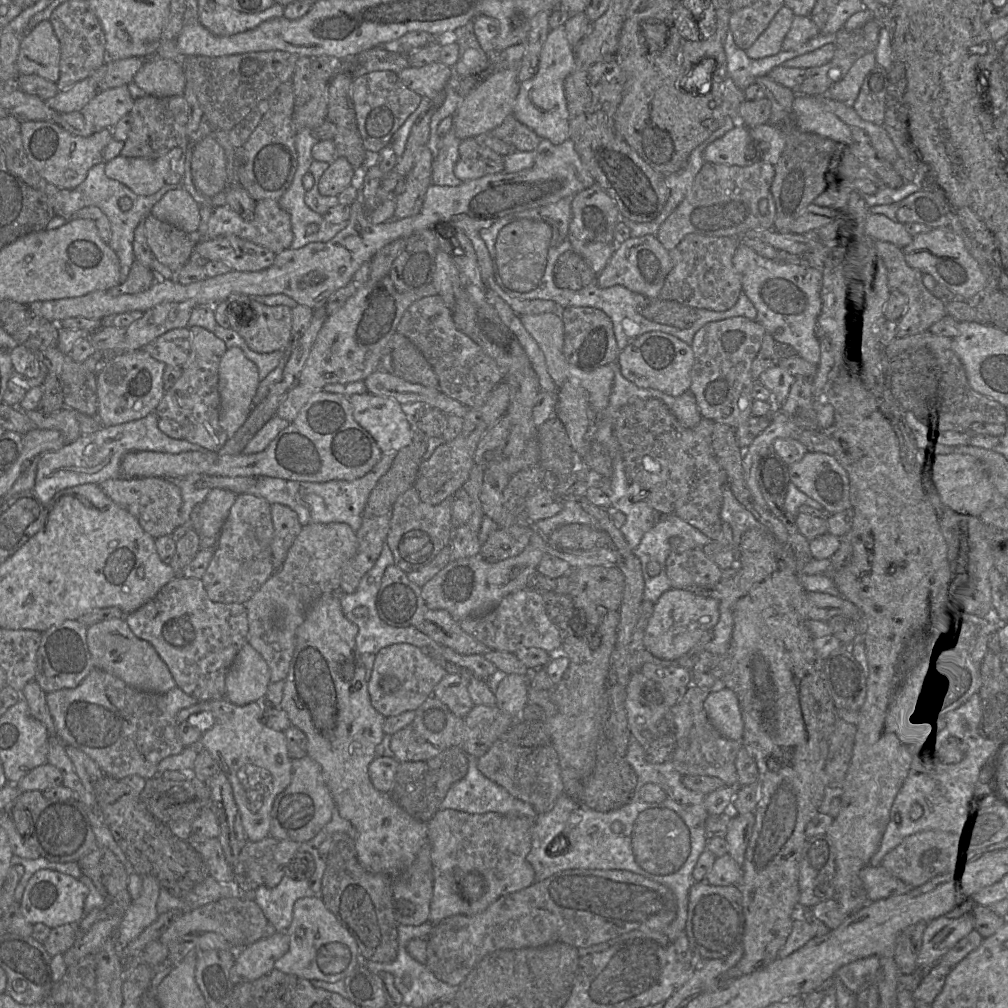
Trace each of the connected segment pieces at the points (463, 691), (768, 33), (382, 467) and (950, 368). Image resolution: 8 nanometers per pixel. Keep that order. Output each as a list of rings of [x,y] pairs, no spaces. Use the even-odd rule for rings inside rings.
[[[447,673],[435,686],[433,695],[460,718],[465,718],[474,706],[467,679],[460,674]]]
[[[784,5],[768,27],[746,50],[747,55],[752,59],[760,59],[779,53],[783,49],[782,43],[791,28],[794,16],[792,9]]]
[[[382,453],[379,462],[364,476],[352,481],[346,480],[332,480],[324,483],[314,482],[300,482],[293,480],[285,480],[282,478],[273,477],[257,477],[256,483],[251,486],[246,493],[265,499],[271,504],[282,504],[293,510],[298,516],[299,523],[303,527],[310,523],[346,523],[355,532],[357,532],[361,526],[363,517],[362,513],[366,505],[370,492],[374,489],[379,479],[389,470],[393,463],[397,453]]]
[[[930,330],[904,337],[896,337],[884,348],[887,359],[892,359],[910,349],[925,348],[937,359],[940,369],[937,395],[935,398],[935,412],[928,427],[932,433],[945,431],[970,432],[975,422],[985,422],[1005,425],[1007,410],[999,402],[975,391],[969,384],[964,366],[952,347],[953,338],[939,336]]]

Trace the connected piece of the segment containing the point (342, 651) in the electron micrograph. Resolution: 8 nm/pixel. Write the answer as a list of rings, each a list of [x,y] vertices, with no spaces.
[[[341,592],[324,593],[307,608],[304,621],[298,627],[296,632],[296,646],[287,678],[284,681],[283,698],[279,706],[288,714],[292,726],[299,728],[305,733],[308,739],[307,755],[321,765],[325,782],[334,798],[335,806],[340,816],[349,821],[356,829],[358,836],[355,840],[355,846],[357,859],[360,865],[368,872],[395,876],[414,862],[419,850],[428,842],[428,823],[419,821],[412,817],[394,801],[390,793],[380,792],[371,782],[369,766],[377,757],[376,747],[384,738],[385,733],[383,731],[383,726],[386,718],[371,704],[367,681],[365,679],[366,669],[361,661],[361,654],[358,653],[356,648],[356,635],[358,633],[358,627],[349,621],[344,615],[340,597]]]

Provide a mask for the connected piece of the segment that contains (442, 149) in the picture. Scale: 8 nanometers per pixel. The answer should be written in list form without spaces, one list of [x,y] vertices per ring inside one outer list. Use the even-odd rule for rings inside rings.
[[[453,124],[450,131],[441,138],[439,142],[438,155],[433,161],[432,165],[432,184],[438,186],[458,186],[461,184],[461,180],[455,176],[454,167],[459,159],[459,145],[462,140],[460,140],[453,131]]]

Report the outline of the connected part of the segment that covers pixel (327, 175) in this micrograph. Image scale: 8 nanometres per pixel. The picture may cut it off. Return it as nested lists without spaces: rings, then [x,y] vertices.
[[[337,156],[320,178],[318,190],[323,196],[338,196],[359,179],[360,170],[355,169],[346,158]]]

